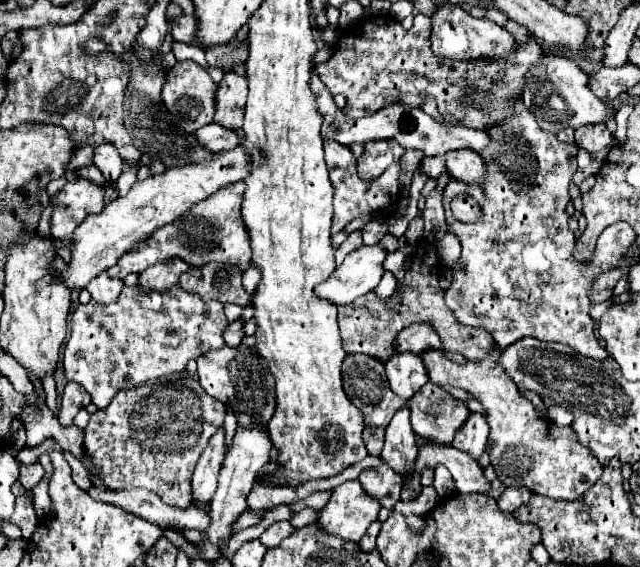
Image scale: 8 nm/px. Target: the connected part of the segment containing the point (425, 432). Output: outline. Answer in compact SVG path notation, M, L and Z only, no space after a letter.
M427 383L423 391L417 391L409 399L411 425L419 437L435 443L451 445L455 433L469 417L469 409L463 401L453 399L435 383Z

